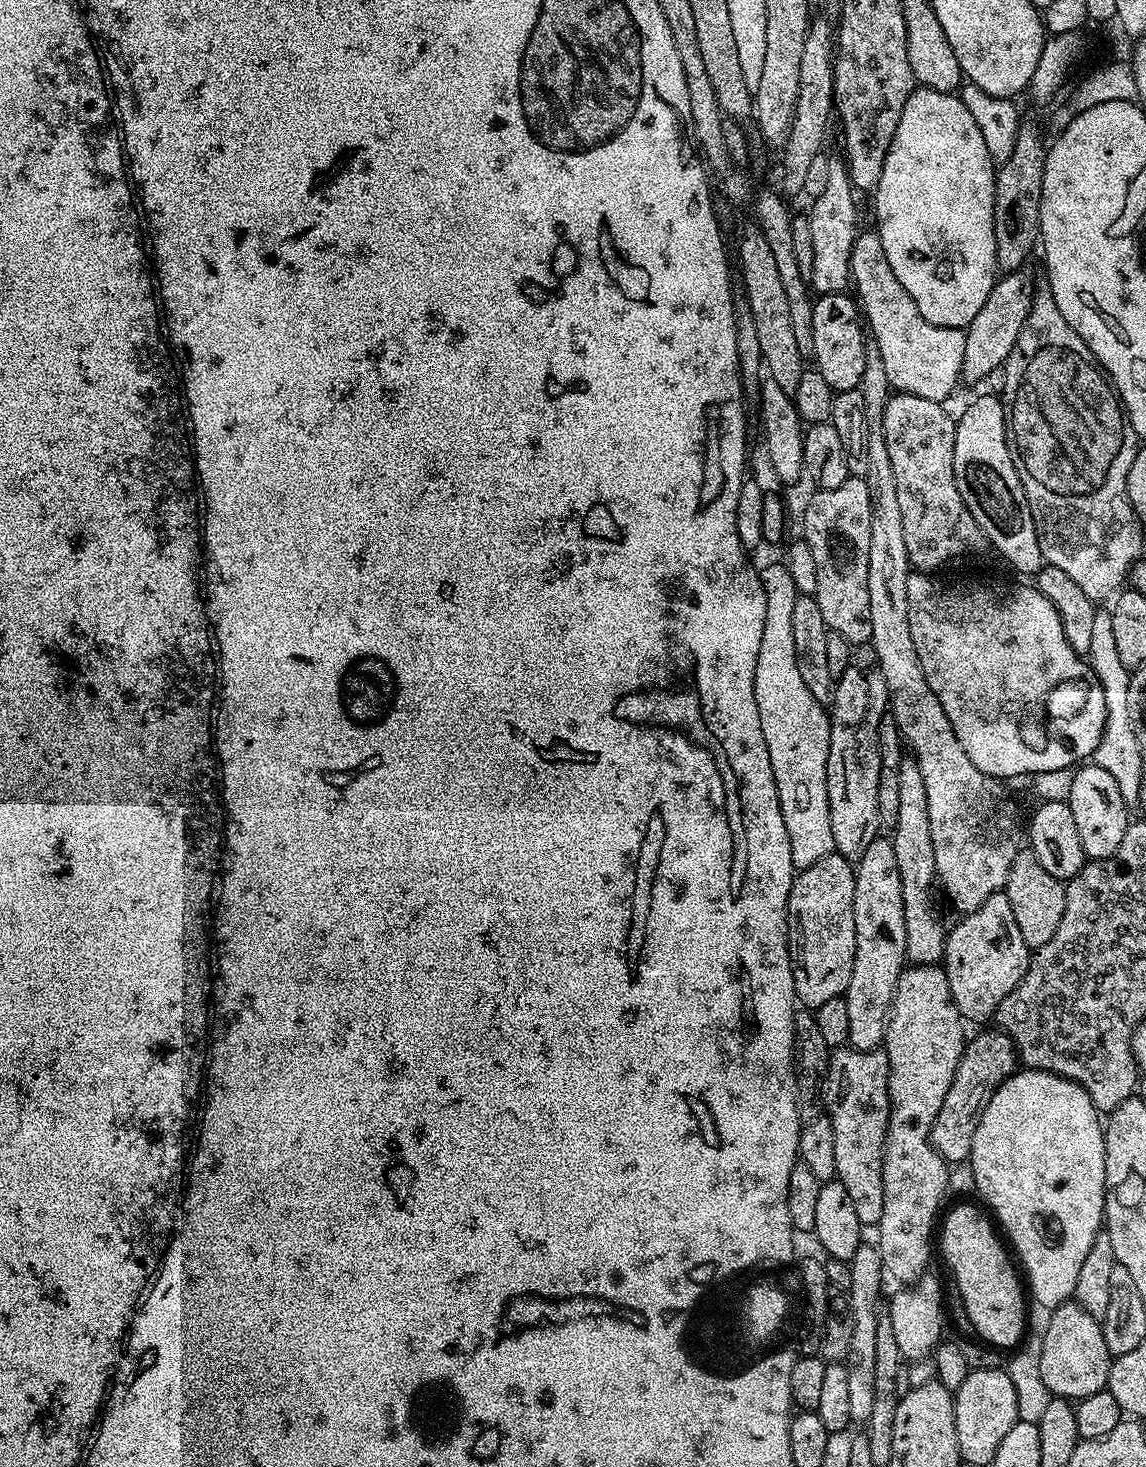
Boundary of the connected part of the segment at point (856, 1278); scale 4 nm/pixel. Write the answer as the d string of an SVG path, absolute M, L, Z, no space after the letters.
M862 1244L849 1262L851 1270L851 1286L848 1289L849 1312L854 1322L854 1335L850 1337L850 1355L846 1361L848 1381L850 1382L850 1418L853 1422L866 1422L870 1418L870 1410L874 1410L874 1357L878 1346L878 1326L882 1319L878 1314L880 1296L882 1294L882 1278L884 1279L883 1260L879 1249Z

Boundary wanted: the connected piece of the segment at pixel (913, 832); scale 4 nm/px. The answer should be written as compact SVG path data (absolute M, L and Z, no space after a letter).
M911 754L905 755L900 762L898 774L898 818L891 829L890 839L894 846L894 858L898 858L898 874L902 877L902 902L906 914L906 960L909 965L939 965L944 958L944 937L946 924L940 921L940 912L932 901L932 887L937 887L936 863L934 862L934 841L930 839L930 809L926 803L926 785L922 770Z

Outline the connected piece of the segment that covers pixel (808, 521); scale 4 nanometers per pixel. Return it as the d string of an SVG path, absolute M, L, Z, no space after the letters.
M850 478L834 490L813 491L804 508L804 535L817 570L815 598L829 630L853 645L871 641L870 590L870 490L867 479Z

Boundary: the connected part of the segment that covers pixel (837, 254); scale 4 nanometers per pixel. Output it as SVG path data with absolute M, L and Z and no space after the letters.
M840 158L830 159L826 190L822 190L822 194L818 194L811 201L812 212L807 213L810 234L814 241L814 270L810 284L817 293L843 292L849 287L852 279L850 250L858 235L855 195L857 196L857 193L852 187L845 161Z

